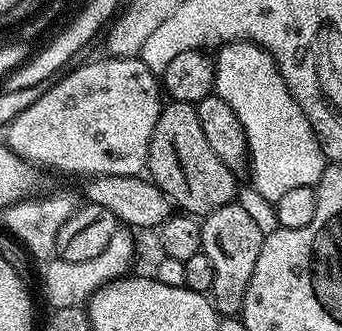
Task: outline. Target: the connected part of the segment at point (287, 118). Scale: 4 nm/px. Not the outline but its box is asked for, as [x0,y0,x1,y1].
[214,41,326,205]

